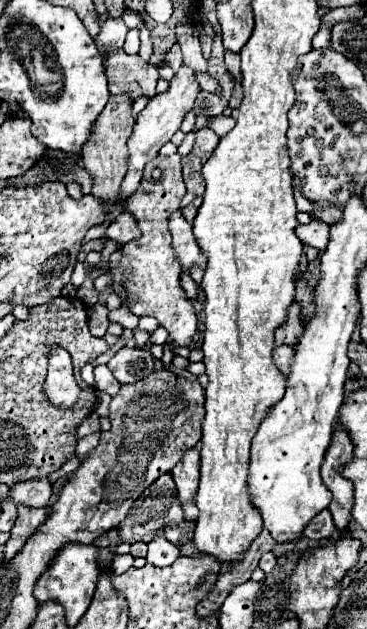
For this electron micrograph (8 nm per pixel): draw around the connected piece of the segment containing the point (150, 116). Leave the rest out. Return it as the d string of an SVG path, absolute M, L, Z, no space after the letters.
M182 66L174 78L170 80L170 86L166 92L162 94L156 94L154 98L148 100L146 108L138 114L138 122L134 126L134 132L128 140L128 150L132 152L130 158L128 158L128 174L122 182L122 190L120 190L120 198L128 198L136 188L138 188L138 182L142 178L142 172L144 172L144 166L148 160L152 160L154 156L158 156L160 148L170 142L170 138L180 130L180 124L184 120L184 116L192 110L194 106L194 100L200 92L200 84L196 82L196 72L188 66Z

